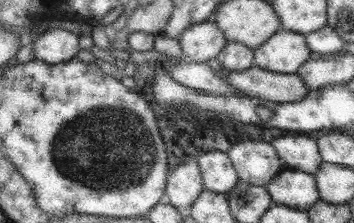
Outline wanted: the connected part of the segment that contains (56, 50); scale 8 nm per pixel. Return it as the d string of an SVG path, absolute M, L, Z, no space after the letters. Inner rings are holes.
M62 28L52 31L40 30L35 39L26 40L33 52L34 60L44 61L50 65L73 60L80 50L78 35L65 31Z

